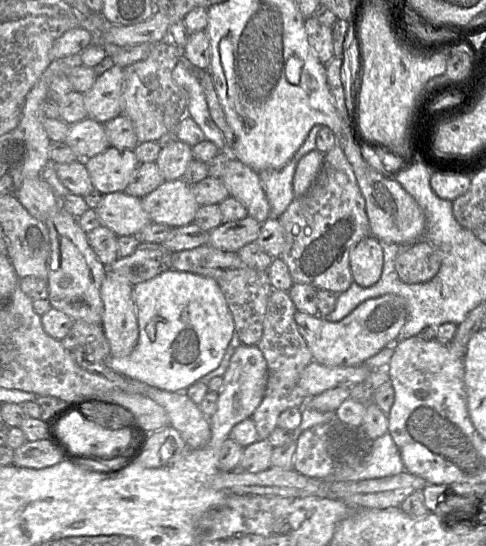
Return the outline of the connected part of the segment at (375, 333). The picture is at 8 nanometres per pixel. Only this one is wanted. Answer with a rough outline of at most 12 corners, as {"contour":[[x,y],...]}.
{"contour":[[406,300],[364,301],[339,322],[298,310],[314,361],[362,364],[397,343]]}

